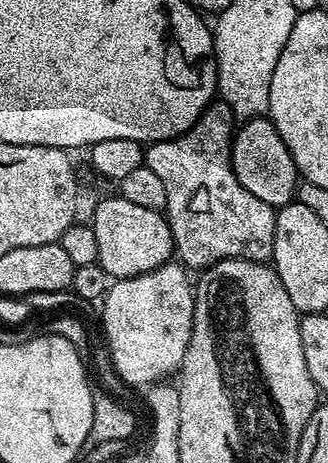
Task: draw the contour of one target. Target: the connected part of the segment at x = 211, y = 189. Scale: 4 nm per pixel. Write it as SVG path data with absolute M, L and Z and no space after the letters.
M225 101L215 102L186 132L167 141L147 144L144 149L144 164L164 182L164 216L170 222L174 253L190 271L208 269L229 257L266 263L274 256L275 206L256 199L236 179L232 160L236 118Z

